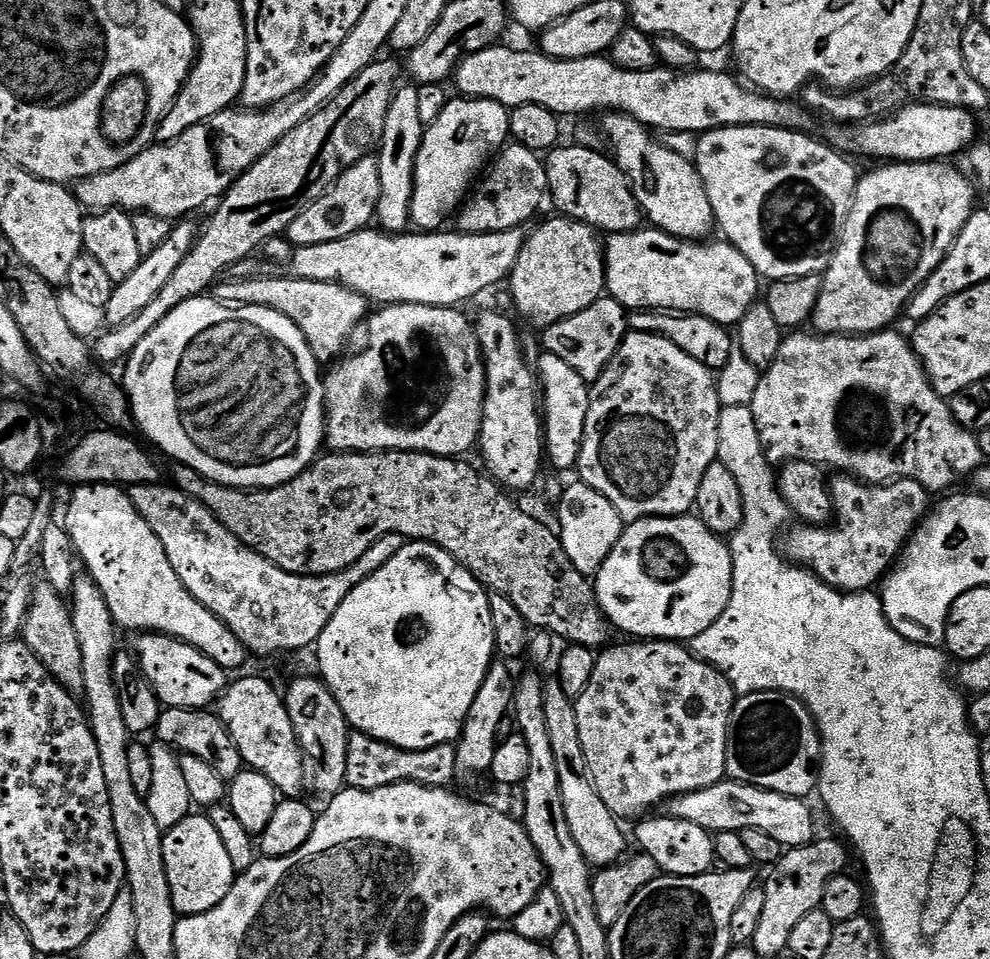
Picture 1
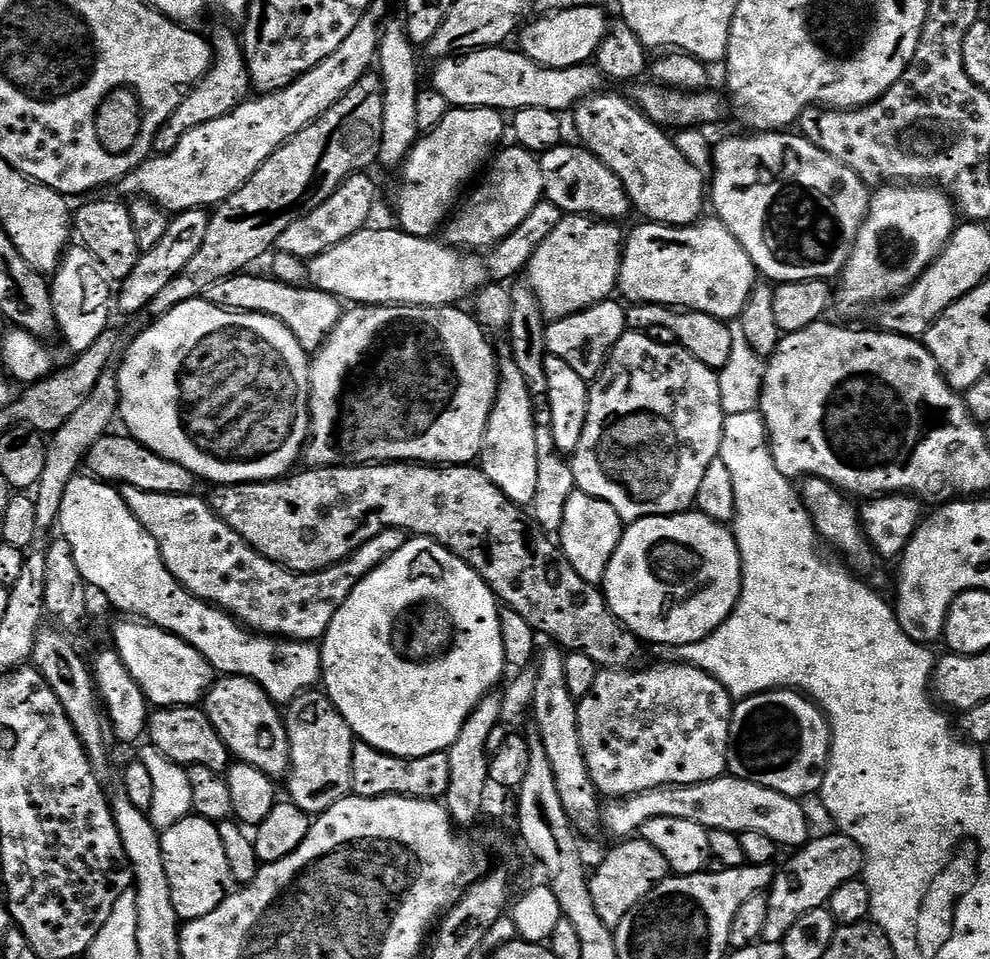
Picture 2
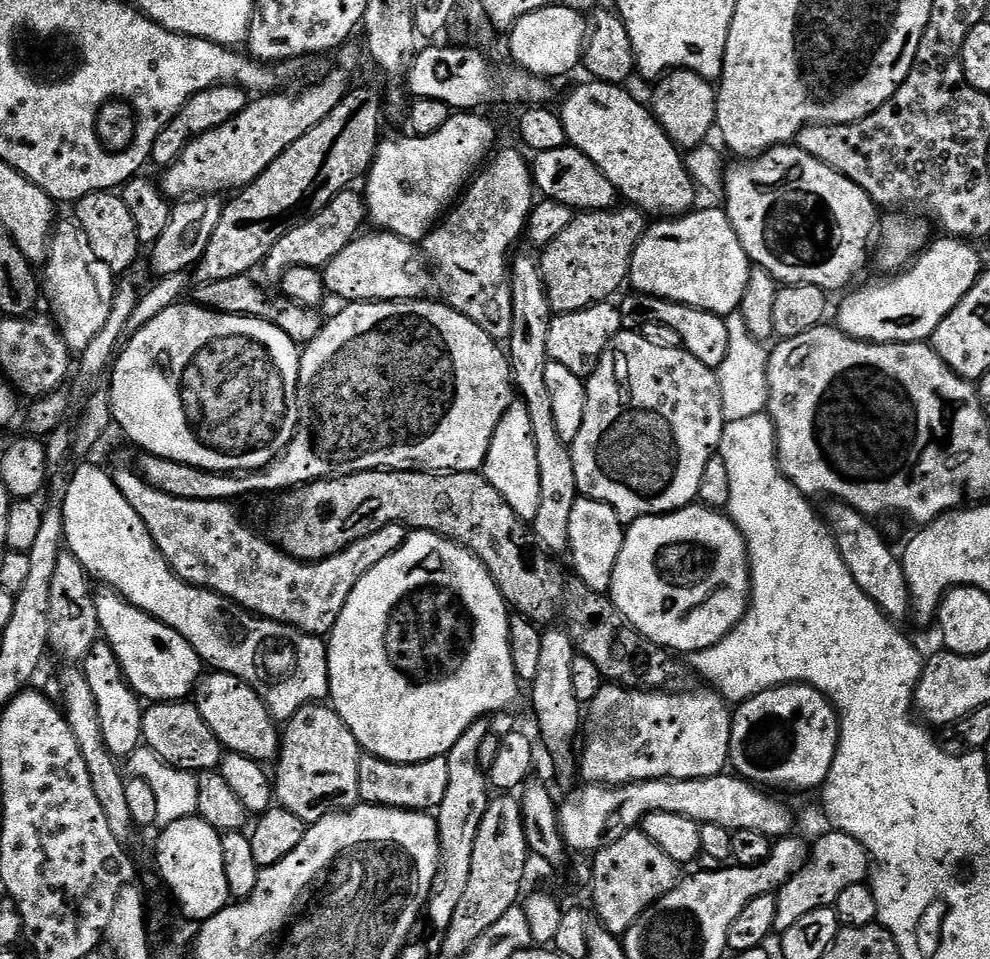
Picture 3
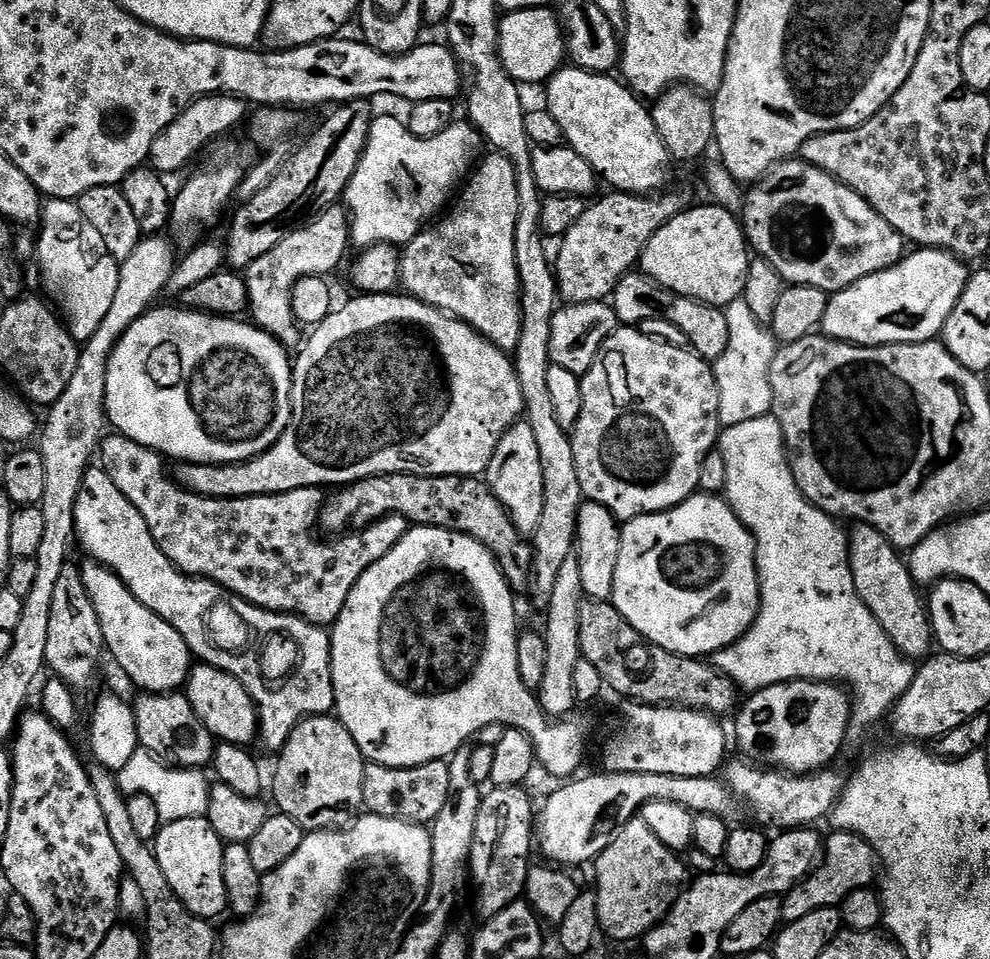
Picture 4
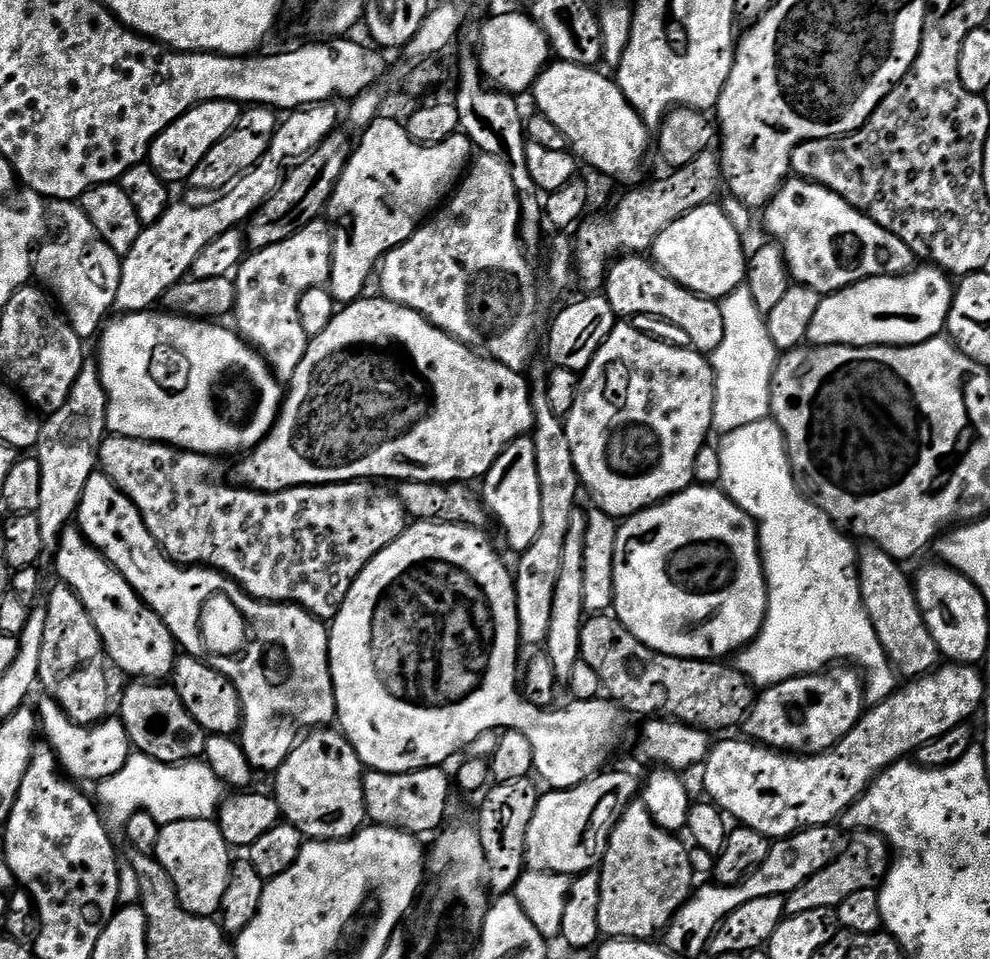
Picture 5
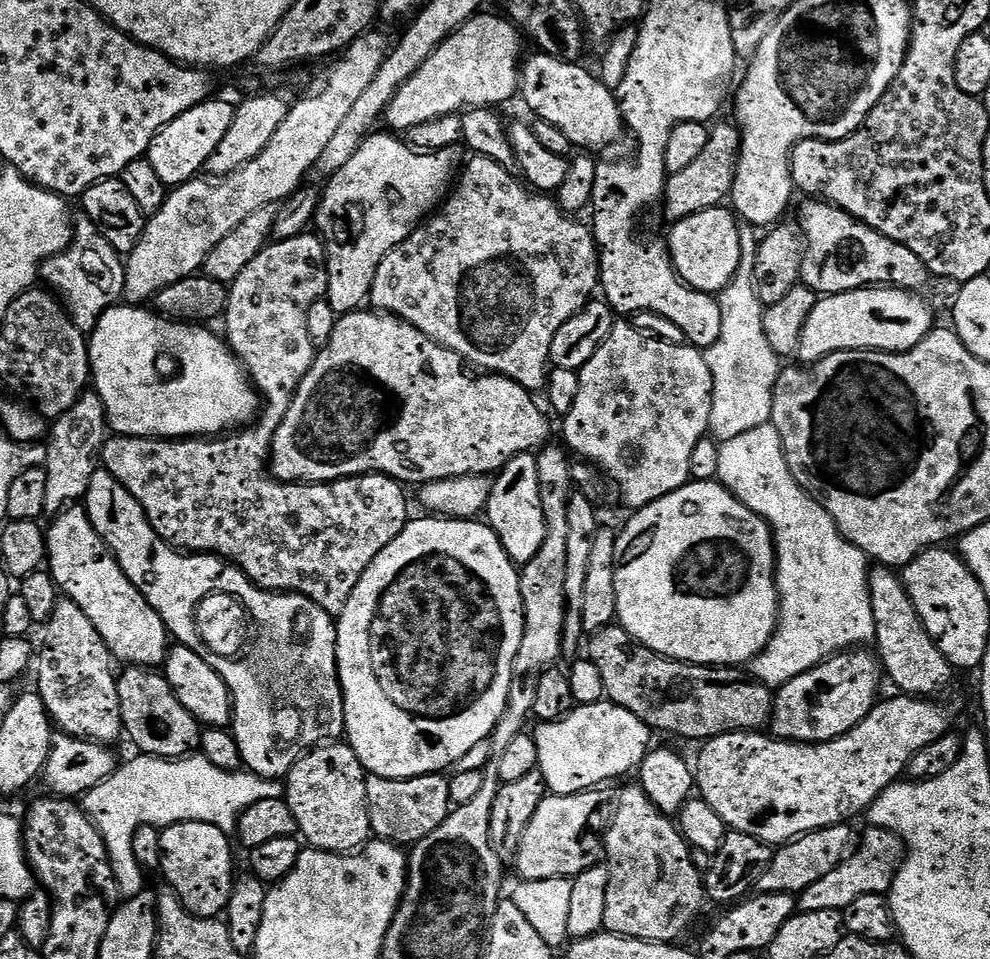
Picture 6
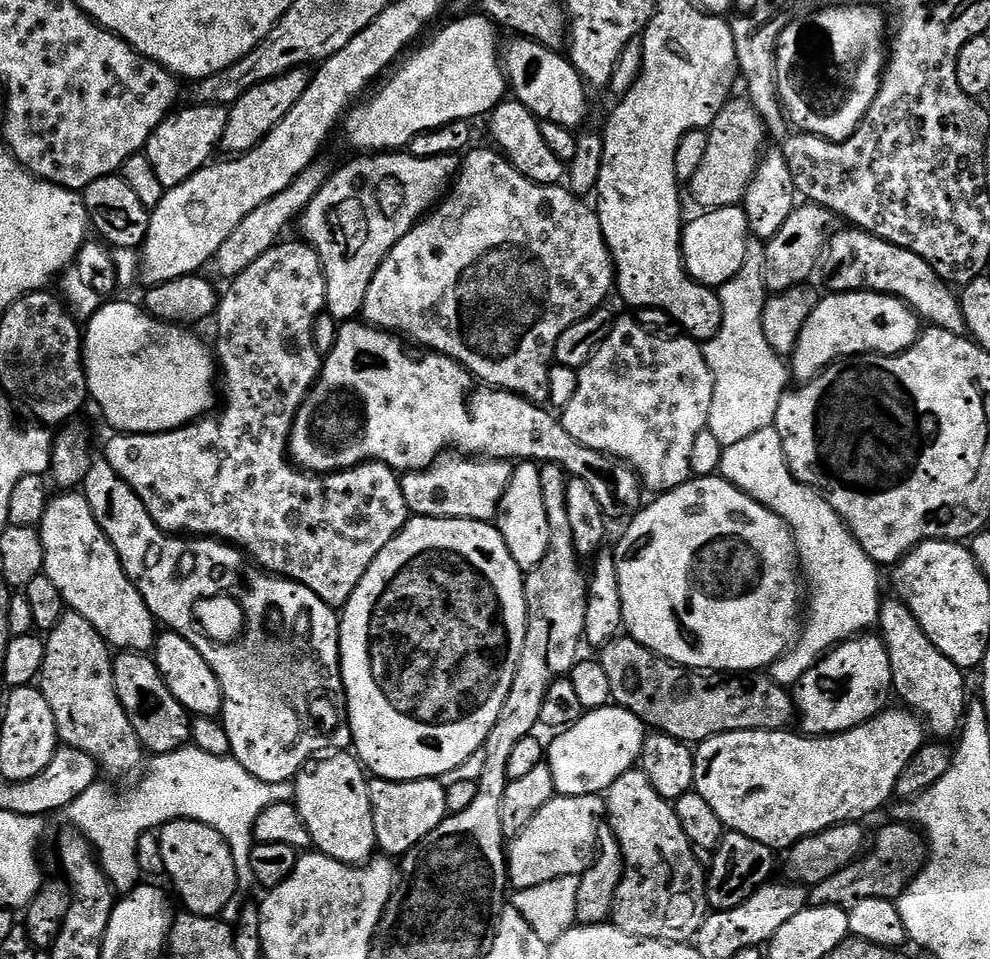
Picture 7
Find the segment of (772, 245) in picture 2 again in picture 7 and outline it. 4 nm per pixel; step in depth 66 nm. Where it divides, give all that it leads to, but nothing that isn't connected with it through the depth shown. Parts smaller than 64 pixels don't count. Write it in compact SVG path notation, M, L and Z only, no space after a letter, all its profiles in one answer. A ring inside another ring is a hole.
M855 226L845 227L845 232L836 232L827 237L824 251L820 254L819 275L824 275L824 284L829 293L882 292L897 296L904 301L925 325L948 330L950 334L965 335L968 331L964 312L960 309L957 293L948 281L942 279L918 254L894 246L885 240L861 232Z

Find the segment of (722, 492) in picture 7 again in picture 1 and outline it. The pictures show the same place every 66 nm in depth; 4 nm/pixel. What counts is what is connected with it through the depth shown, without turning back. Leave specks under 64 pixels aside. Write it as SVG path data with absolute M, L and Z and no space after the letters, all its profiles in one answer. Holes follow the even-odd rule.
M692 514L654 516L646 520L634 520L625 527L624 532L614 546L614 550L610 550L606 562L602 562L600 571L594 577L594 587L596 590L596 601L600 603L600 609L604 611L609 625L613 629L621 628L622 631L629 632L632 635L629 637L632 638L690 642L698 634L710 630L710 626L714 626L714 622L718 622L722 610L726 610L726 602L730 602L730 594L732 593L732 549L721 537L715 536L699 518Z

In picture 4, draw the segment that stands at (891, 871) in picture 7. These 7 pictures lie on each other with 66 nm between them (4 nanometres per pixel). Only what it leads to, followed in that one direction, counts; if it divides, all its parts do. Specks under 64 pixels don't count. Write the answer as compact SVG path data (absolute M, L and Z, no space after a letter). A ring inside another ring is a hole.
M833 831L826 840L826 851L819 868L808 875L801 884L795 884L782 900L782 921L784 924L806 918L810 910L839 908L840 904L854 890L871 888L878 880L878 857L866 838L853 832Z

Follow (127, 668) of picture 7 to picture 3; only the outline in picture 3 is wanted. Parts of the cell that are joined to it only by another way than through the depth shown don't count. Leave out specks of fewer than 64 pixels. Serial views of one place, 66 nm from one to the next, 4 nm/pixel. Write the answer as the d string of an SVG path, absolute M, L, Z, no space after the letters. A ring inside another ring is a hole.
M152 702L144 708L142 718L143 743L158 758L180 772L199 774L215 772L226 755L224 745L218 742L214 730L206 726L202 714L192 702Z

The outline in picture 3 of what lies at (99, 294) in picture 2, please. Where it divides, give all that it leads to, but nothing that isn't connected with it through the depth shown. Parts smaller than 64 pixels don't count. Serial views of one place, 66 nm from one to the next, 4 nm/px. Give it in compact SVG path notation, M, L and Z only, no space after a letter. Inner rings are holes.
M75 219L63 220L53 227L48 242L48 258L42 265L42 296L52 307L51 319L59 328L66 346L74 354L79 354L94 342L98 330L106 326L118 280L110 266L94 254L86 230L82 230Z

